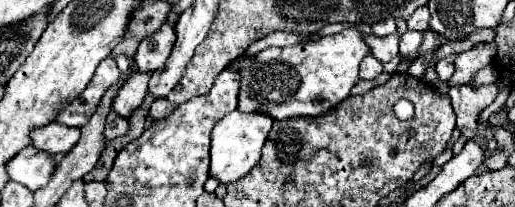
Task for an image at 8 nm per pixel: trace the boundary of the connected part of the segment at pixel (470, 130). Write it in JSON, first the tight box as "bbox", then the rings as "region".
{"bbox":[448,86,498,140],"region":[[[450,86],[448,96],[452,110],[456,112],[456,128],[460,130],[460,136],[472,140],[472,136],[478,134],[478,114],[494,102],[498,96],[498,86]]]}

